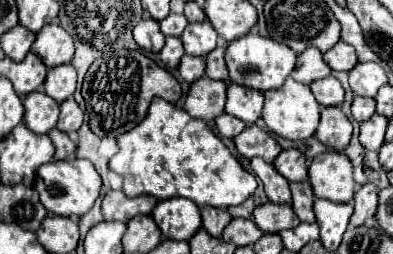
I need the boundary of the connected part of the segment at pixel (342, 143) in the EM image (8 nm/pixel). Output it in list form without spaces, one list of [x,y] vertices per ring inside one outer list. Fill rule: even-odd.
[[[326,107],[322,109],[320,127],[316,131],[316,137],[334,151],[344,151],[352,137],[352,123],[346,119],[346,115],[340,111],[340,107]]]

